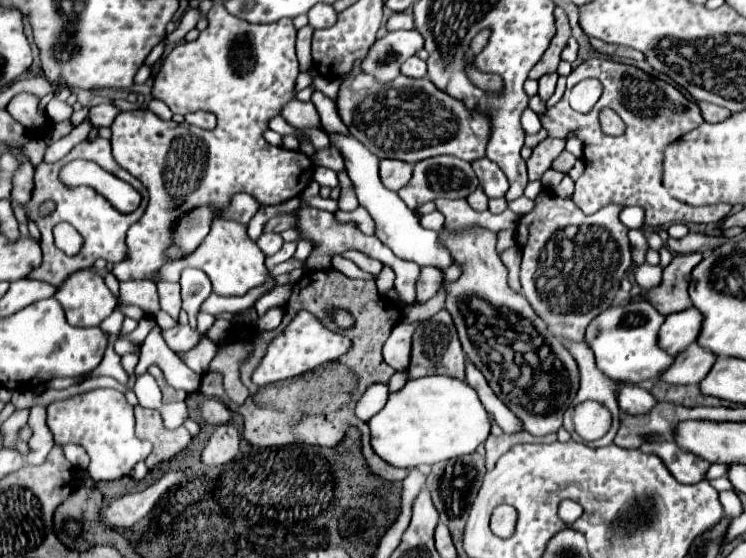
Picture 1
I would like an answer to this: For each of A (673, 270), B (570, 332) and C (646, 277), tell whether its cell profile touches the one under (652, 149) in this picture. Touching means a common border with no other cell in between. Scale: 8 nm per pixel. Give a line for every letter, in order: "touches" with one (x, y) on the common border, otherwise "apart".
A: apart
B: touches (595, 211)
C: apart

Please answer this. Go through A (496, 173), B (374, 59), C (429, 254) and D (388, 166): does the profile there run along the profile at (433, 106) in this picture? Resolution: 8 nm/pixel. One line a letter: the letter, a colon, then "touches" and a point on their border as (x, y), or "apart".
A: touches (476, 159)
B: touches (377, 80)
C: touches (365, 146)
D: touches (398, 158)

